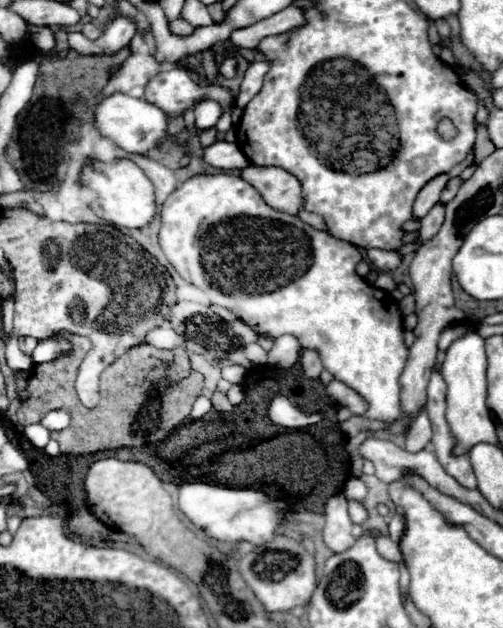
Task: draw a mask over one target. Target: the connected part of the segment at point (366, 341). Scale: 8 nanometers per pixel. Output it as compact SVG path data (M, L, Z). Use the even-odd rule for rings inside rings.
M192 176L166 198L160 216L160 246L184 280L204 290L214 304L238 314L240 320L252 326L258 334L270 338L292 334L300 340L302 348L318 350L324 368L366 400L368 410L364 418L380 420L384 424L408 418L400 406L398 382L408 358L402 314L388 292L370 286L356 274L356 264L362 260L356 246L308 226L298 216L270 208L240 176Z

